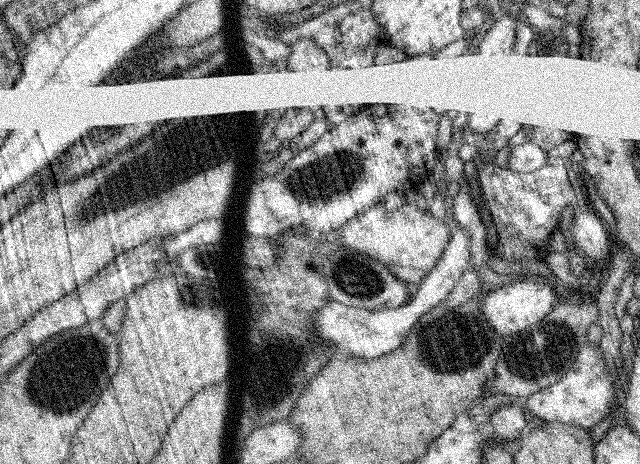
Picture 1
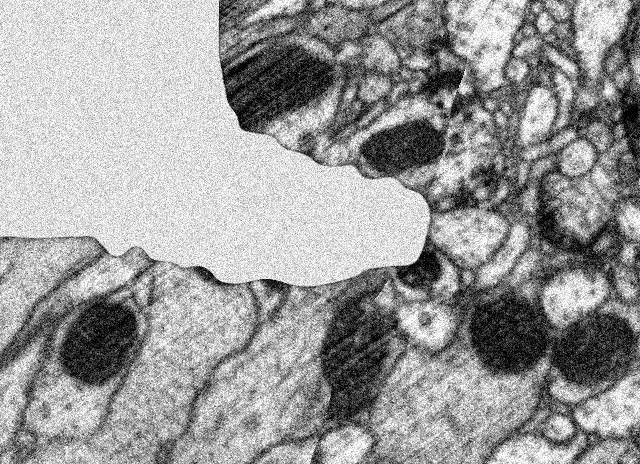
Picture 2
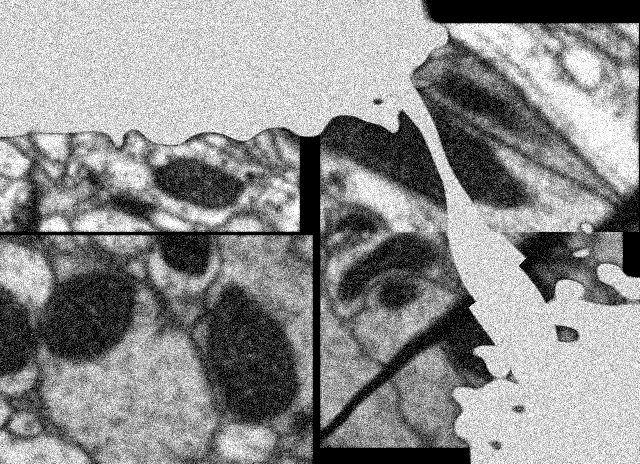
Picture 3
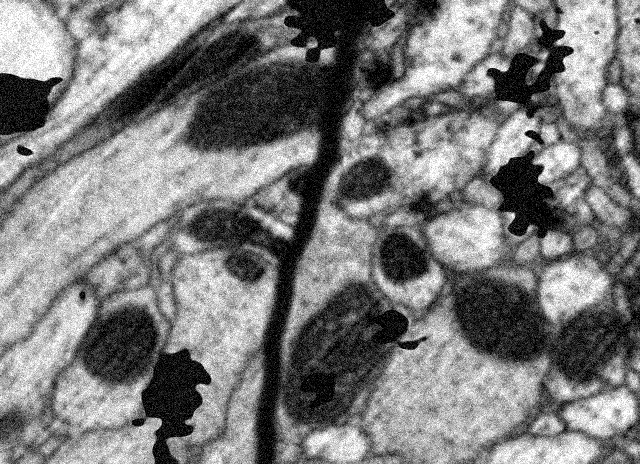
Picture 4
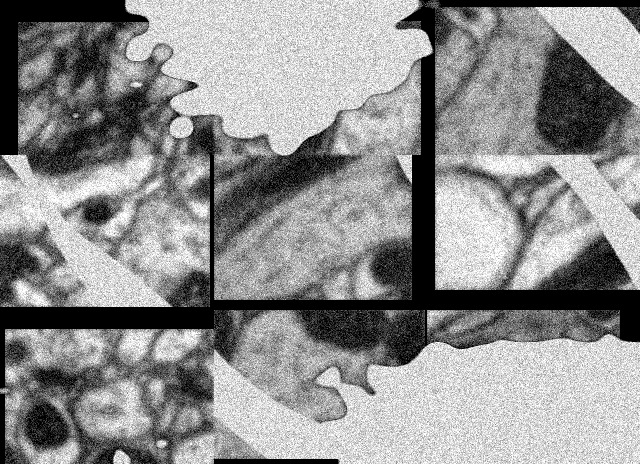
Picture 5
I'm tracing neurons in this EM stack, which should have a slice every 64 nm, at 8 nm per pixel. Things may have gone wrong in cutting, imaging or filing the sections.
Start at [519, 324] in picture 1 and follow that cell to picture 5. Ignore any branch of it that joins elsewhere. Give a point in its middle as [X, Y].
[203, 461]

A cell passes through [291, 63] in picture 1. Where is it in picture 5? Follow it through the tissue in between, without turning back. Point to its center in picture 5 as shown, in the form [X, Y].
[33, 73]

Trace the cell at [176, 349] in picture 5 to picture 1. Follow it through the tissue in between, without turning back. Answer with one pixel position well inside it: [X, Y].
[526, 158]

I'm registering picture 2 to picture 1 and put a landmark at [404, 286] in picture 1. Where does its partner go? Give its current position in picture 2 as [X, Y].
[456, 273]

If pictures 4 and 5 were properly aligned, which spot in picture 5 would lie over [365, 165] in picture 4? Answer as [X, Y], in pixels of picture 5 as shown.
[15, 338]

